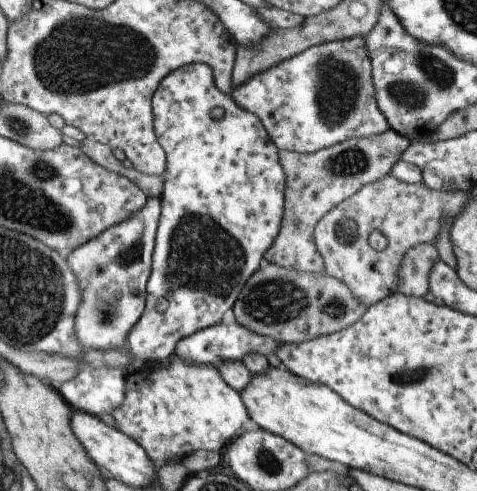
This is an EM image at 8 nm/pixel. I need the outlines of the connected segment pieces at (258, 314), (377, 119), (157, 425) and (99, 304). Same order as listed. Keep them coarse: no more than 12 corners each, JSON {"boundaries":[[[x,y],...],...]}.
{"boundaries":[[[266,257],[233,306],[277,343],[347,329],[365,312],[326,272]],[[366,38],[311,46],[230,92],[282,150],[391,126]],[[214,367],[125,376],[113,427],[156,469],[221,453],[249,418]],[[161,199],[66,257],[84,350],[126,349],[145,309]]]}

